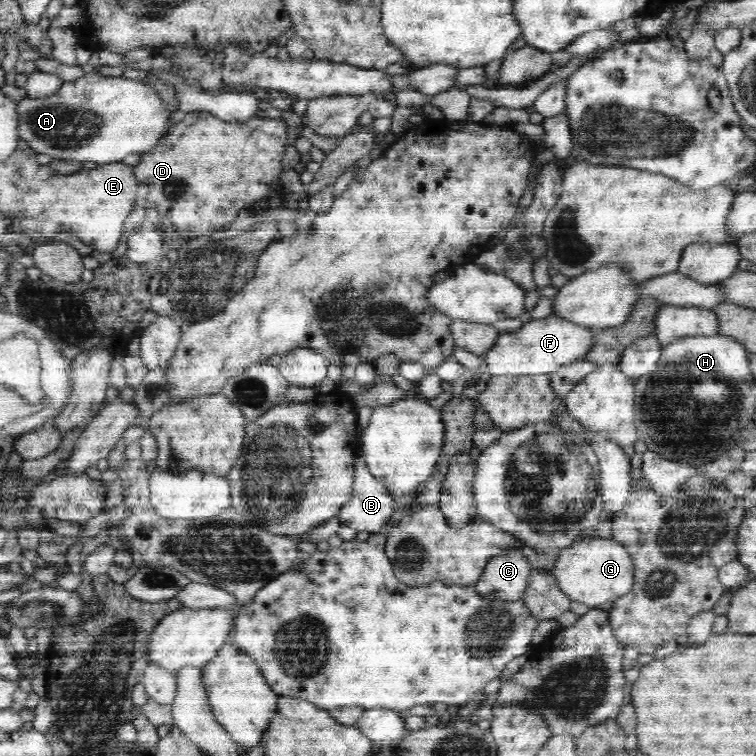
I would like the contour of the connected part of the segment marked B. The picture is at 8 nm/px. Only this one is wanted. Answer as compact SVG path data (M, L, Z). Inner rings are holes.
M356 456L353 461L354 476L352 476L352 490L346 504L341 506L339 520L352 525L357 531L366 531L370 534L375 533L384 524L387 524L388 520L392 518L392 514L396 512L395 496L386 488L386 484L382 480L373 475L364 456Z

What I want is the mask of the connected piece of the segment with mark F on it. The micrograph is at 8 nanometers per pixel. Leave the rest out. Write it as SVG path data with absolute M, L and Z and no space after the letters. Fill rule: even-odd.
M551 315L528 322L518 334L501 334L500 340L483 357L491 375L548 375L562 364L585 359L596 347L600 334L594 326Z

